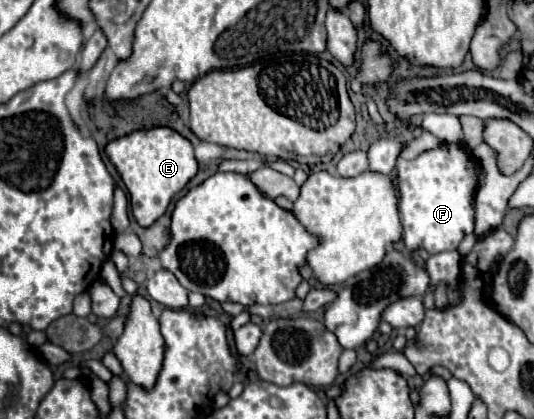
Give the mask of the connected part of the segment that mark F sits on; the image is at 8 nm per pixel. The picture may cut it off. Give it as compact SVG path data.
M445 143L439 149L425 151L419 157L405 161L397 159L397 189L399 189L399 207L403 207L403 243L405 251L411 255L417 249L425 249L427 253L435 251L451 251L457 249L461 239L467 233L473 233L473 197L475 197L475 187L477 187L477 163L469 157L469 153L457 145Z

